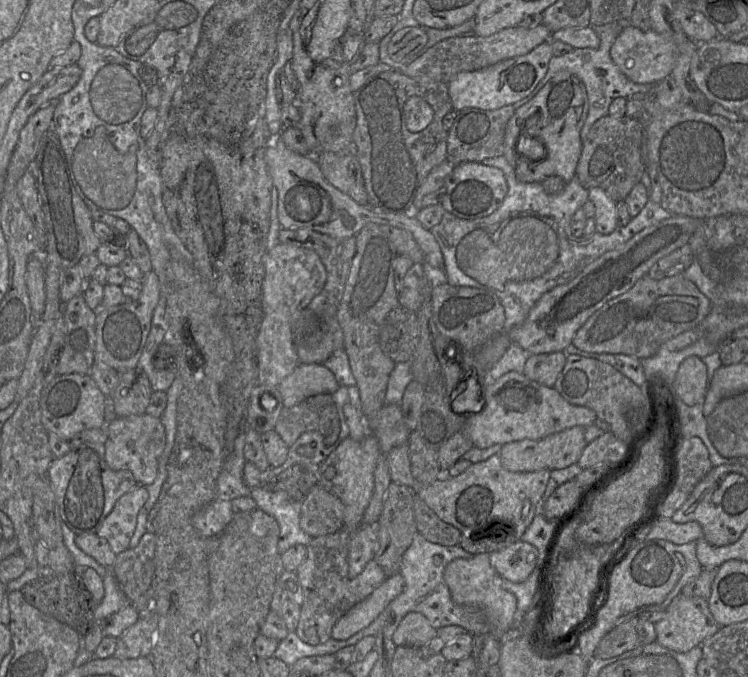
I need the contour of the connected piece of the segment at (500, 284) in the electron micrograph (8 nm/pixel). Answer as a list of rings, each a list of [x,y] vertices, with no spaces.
[[[505,156],[487,158],[482,163],[501,169],[505,175],[508,192],[502,204],[490,215],[477,219],[461,219],[445,212],[440,223],[430,231],[443,255],[447,283],[453,286],[485,288],[496,292],[505,310],[504,331],[520,326],[543,294],[573,280],[588,264],[604,253],[621,246],[647,227],[673,216],[679,216],[665,210],[660,203],[655,203],[649,198],[641,212],[631,218],[626,226],[618,226],[610,234],[595,232],[592,235],[575,237],[570,228],[572,217],[589,200],[589,190],[581,185],[577,175],[566,184],[561,193],[549,195],[541,183],[519,181],[515,168],[509,164]]]

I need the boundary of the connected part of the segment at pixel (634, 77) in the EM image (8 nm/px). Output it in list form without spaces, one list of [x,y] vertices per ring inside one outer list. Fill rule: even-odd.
[[[629,24],[617,35],[611,46],[610,56],[631,81],[638,84],[655,84],[672,75],[677,60],[677,48],[670,39],[652,29],[643,31]]]

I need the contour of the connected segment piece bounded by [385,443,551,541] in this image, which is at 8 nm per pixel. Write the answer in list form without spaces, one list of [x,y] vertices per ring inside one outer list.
[[[408,443],[392,448],[385,456],[391,481],[411,487],[442,521],[456,527],[462,534],[471,534],[477,529],[482,532],[489,528],[499,532],[515,529],[517,541],[526,532],[534,516],[541,513],[542,496],[551,474],[548,469],[523,473],[508,471],[502,466],[499,454],[496,454],[483,462],[472,464],[456,477],[442,477],[423,486],[415,481],[411,473]]]

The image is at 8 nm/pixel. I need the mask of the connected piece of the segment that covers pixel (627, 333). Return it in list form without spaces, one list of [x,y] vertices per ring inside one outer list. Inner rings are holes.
[[[646,274],[629,291],[608,301],[591,315],[574,335],[572,344],[585,352],[624,354],[645,359],[655,355],[666,341],[699,325],[710,311],[711,301],[683,274],[665,277],[661,280],[654,280]]]

